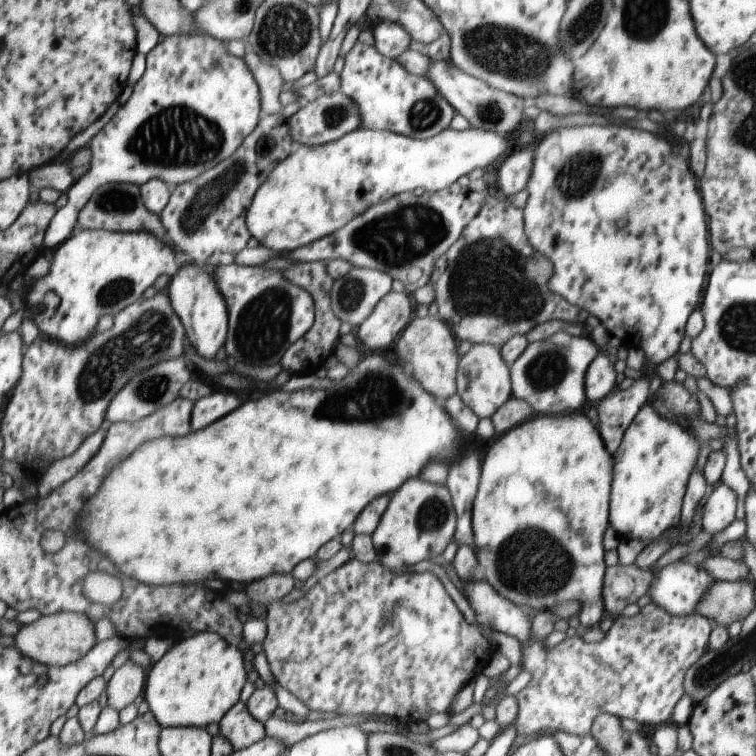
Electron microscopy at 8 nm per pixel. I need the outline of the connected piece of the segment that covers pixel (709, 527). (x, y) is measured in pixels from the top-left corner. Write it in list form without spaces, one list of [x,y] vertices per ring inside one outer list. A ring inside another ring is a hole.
[[[719,482],[701,506],[701,530],[711,535],[721,532],[735,518],[735,492]]]

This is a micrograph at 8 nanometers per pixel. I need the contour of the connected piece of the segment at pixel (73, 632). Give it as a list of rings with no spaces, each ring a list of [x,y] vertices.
[[[69,611],[42,615],[38,620],[23,625],[14,636],[14,646],[28,659],[42,665],[67,666],[83,658],[98,643],[95,636],[95,622],[88,614]]]

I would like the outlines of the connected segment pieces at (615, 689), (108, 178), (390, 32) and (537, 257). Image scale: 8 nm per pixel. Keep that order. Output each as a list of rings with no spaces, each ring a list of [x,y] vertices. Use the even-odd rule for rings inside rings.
[[[485,580],[462,582],[463,595],[466,597],[471,612],[474,613],[477,623],[483,623],[495,633],[501,632],[516,638],[520,644],[520,660],[522,670],[531,675],[526,686],[514,696],[517,704],[515,717],[516,734],[534,734],[544,729],[561,730],[567,734],[583,736],[590,732],[592,722],[601,713],[607,713],[617,718],[631,718],[639,725],[657,726],[671,716],[673,706],[684,693],[685,674],[697,660],[699,652],[703,654],[709,622],[700,614],[677,616],[669,614],[664,607],[655,606],[653,602],[639,609],[631,618],[619,615],[612,622],[604,637],[595,643],[583,642],[578,632],[572,637],[565,637],[553,648],[545,648],[543,642],[531,640],[532,618],[530,611],[514,605],[509,599],[503,598],[493,590]]]
[[[205,33],[175,34],[175,36],[164,37],[163,40],[147,54],[147,68],[145,74],[134,86],[130,98],[119,108],[118,112],[110,121],[89,140],[88,145],[93,151],[91,168],[68,190],[66,194],[68,198],[67,204],[57,211],[56,216],[53,217],[51,224],[48,226],[48,232],[44,238],[44,249],[54,252],[58,246],[65,244],[65,242],[73,236],[73,233],[76,232],[79,227],[79,213],[84,209],[85,204],[91,200],[93,194],[95,194],[101,186],[108,185],[109,182],[127,182],[141,186],[153,179],[161,179],[174,188],[183,182],[196,180],[199,176],[202,176],[205,170],[211,170],[212,168],[215,168],[215,166],[220,165],[224,160],[231,158],[233,154],[240,150],[241,145],[244,144],[245,138],[260,124],[262,105],[260,83],[257,82],[256,76],[253,74],[251,68],[249,68],[244,57],[237,57],[227,52],[226,43]]]
[[[377,21],[372,28],[375,47],[385,58],[395,59],[409,46],[409,34],[391,21]]]
[[[487,193],[473,226],[460,235],[461,242],[445,258],[437,258],[437,274],[430,282],[438,317],[452,326],[457,338],[499,348],[513,335],[525,335],[545,321],[584,322],[586,310],[553,294],[548,286],[552,261],[533,250],[524,231],[523,210],[513,208],[505,196]]]

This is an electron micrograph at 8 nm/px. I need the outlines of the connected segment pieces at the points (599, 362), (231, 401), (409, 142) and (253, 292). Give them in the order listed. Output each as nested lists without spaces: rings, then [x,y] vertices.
[[[597,354],[589,363],[583,378],[586,405],[597,404],[597,400],[605,398],[609,390],[615,386],[615,372],[607,356]]]
[[[214,389],[211,396],[201,398],[196,402],[196,408],[193,411],[192,430],[199,432],[227,416],[231,410],[239,408],[243,396],[230,391],[218,392]]]
[[[469,126],[462,131],[449,128],[423,140],[392,131],[359,127],[325,144],[303,144],[276,166],[268,181],[257,191],[248,212],[248,227],[259,244],[277,252],[294,251],[335,233],[353,217],[396,194],[411,193],[415,188],[427,192],[447,189],[459,176],[465,176],[475,168],[487,168],[503,158],[509,152],[509,146],[511,144],[505,136]]]
[[[235,263],[216,266],[217,286],[228,303],[228,338],[225,350],[236,362],[261,357],[258,364],[285,364],[286,352],[303,338],[316,323],[316,300],[304,287],[297,286],[285,276],[284,270],[266,269],[261,265],[244,267]]]

